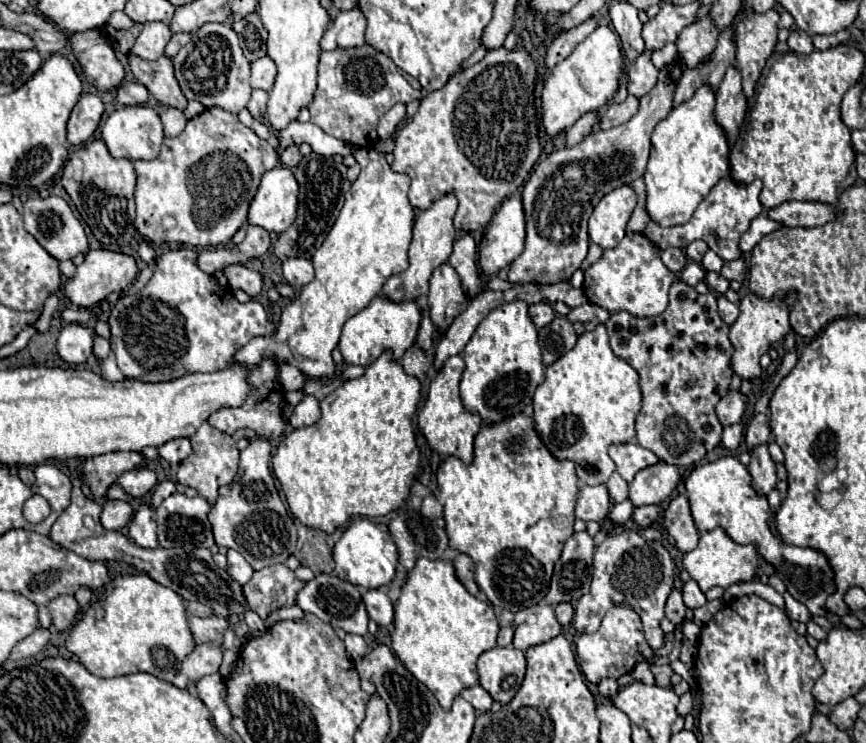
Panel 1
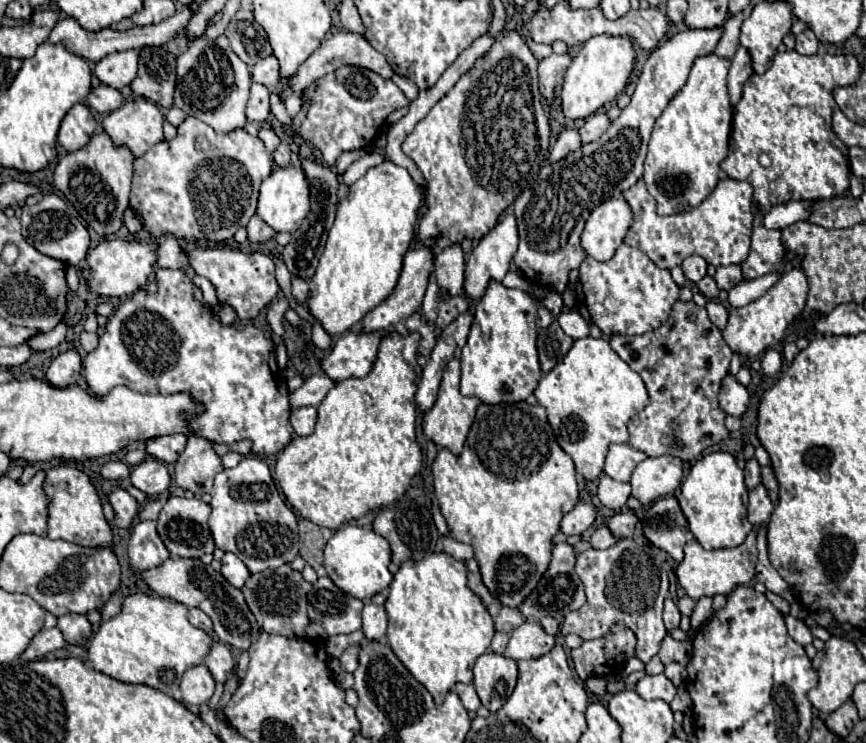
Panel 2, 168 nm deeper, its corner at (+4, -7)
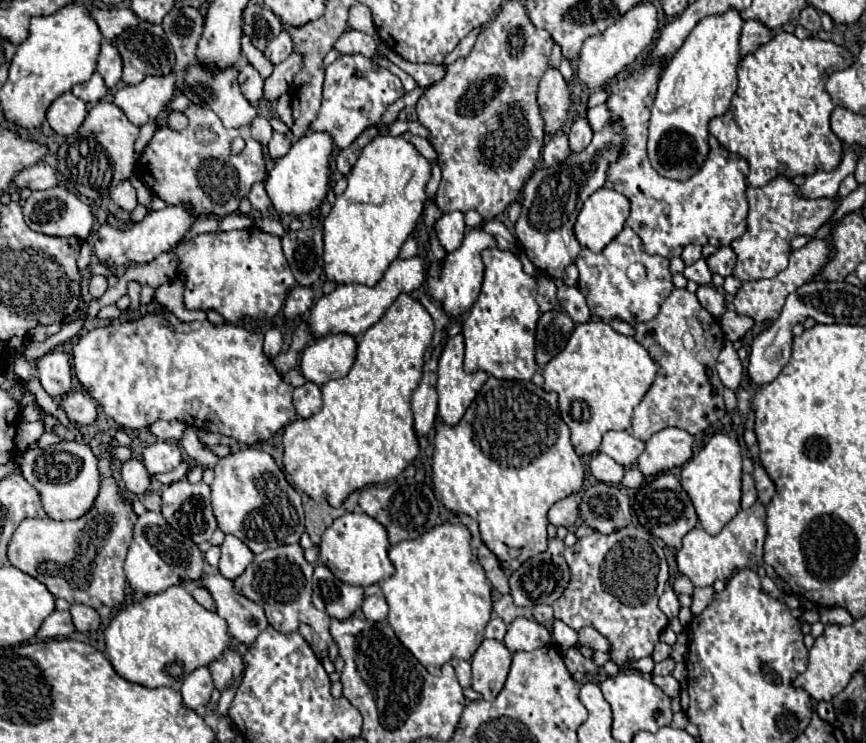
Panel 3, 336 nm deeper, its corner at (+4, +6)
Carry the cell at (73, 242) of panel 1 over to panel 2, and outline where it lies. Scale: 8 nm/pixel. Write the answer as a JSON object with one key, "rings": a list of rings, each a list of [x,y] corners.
{"rings":[[[57,194],[43,196],[43,200],[37,202],[35,206],[23,206],[21,226],[23,226],[21,228],[23,238],[41,254],[63,260],[69,266],[79,266],[85,260],[87,248],[89,248],[89,232],[85,224],[71,214],[67,202],[61,200]]]}

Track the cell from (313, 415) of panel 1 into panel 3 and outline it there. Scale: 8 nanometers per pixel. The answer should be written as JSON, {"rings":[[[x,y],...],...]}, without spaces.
{"rings":[[[305,383],[303,387],[297,387],[293,393],[293,405],[297,415],[303,419],[315,415],[321,409],[321,389],[315,383]]]}

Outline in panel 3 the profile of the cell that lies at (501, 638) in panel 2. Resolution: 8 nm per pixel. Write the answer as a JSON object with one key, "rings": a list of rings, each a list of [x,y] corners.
{"rings":[[[493,617],[485,629],[485,637],[487,639],[497,639],[497,641],[503,641],[505,637],[505,631],[507,631],[507,625],[499,619],[499,617]]]}

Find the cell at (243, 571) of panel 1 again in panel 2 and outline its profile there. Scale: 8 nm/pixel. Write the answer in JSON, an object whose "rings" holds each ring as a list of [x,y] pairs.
{"rings":[[[225,552],[223,560],[221,560],[223,568],[221,568],[221,574],[225,576],[225,580],[235,586],[235,588],[241,588],[245,584],[245,580],[251,576],[251,572],[247,570],[247,566],[233,554],[233,552]]]}

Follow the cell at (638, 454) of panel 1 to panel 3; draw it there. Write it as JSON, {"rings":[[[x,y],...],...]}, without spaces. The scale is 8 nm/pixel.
{"rings":[[[609,431],[605,433],[603,443],[601,443],[601,451],[623,467],[633,465],[637,457],[643,453],[643,449],[645,449],[645,443],[635,439],[627,431]]]}

